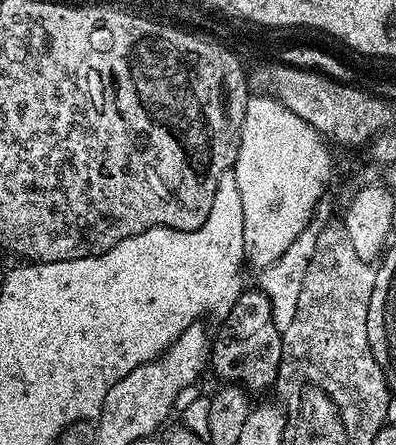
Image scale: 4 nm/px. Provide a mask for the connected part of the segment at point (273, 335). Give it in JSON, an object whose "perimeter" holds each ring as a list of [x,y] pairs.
{"perimeter":[[[246,289],[235,301],[233,306],[224,315],[225,319],[221,322],[217,334],[212,335],[211,349],[209,351],[209,366],[211,370],[229,384],[236,384],[245,387],[246,391],[265,390],[274,385],[277,381],[279,372],[279,360],[281,359],[281,332],[275,328],[272,320],[271,300],[261,289]]]}

